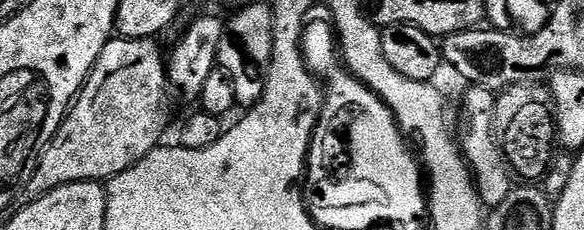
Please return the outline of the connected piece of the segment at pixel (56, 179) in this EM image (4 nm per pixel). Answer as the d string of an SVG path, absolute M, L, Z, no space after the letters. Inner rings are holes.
M114 36L104 44L98 62L90 69L89 78L67 110L66 119L46 145L46 151L38 158L32 176L18 191L16 202L19 207L32 204L48 192L73 182L105 183L144 160L148 152L158 149L170 126L171 91L168 89L168 62L164 57L164 50L162 54L156 43L154 38Z

